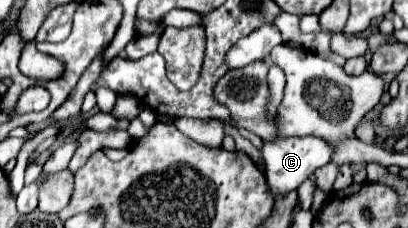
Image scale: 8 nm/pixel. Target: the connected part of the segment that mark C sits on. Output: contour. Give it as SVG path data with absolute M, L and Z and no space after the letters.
M306 137L306 139L284 139L280 143L264 143L260 153L266 161L266 181L272 185L280 183L280 189L268 189L268 193L272 197L284 197L290 191L298 189L300 183L304 183L316 169L320 169L330 161L332 147L328 147L324 139Z

